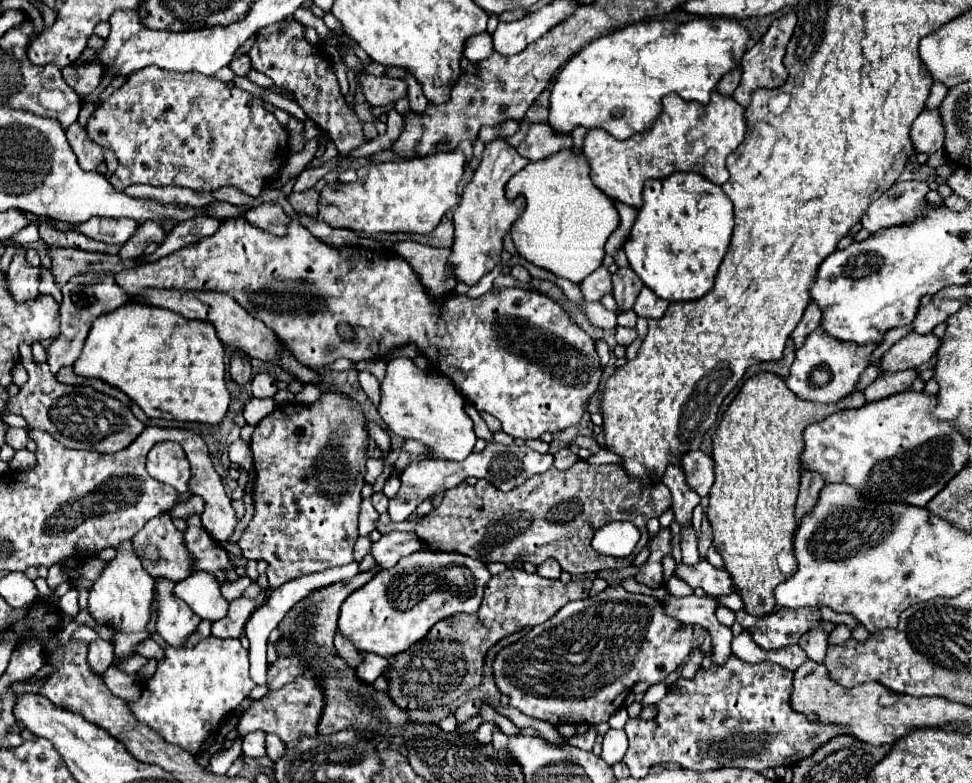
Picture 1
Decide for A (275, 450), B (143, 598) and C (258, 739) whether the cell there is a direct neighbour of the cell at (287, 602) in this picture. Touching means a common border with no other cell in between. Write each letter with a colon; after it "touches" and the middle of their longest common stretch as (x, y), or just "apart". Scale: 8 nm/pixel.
A: touches (311, 574)
B: apart
C: apart

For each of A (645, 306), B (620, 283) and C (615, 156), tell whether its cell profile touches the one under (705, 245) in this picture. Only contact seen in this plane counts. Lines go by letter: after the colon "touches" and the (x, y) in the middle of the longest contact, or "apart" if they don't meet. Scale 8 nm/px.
A: touches (656, 294)
B: touches (636, 274)
C: touches (671, 174)

